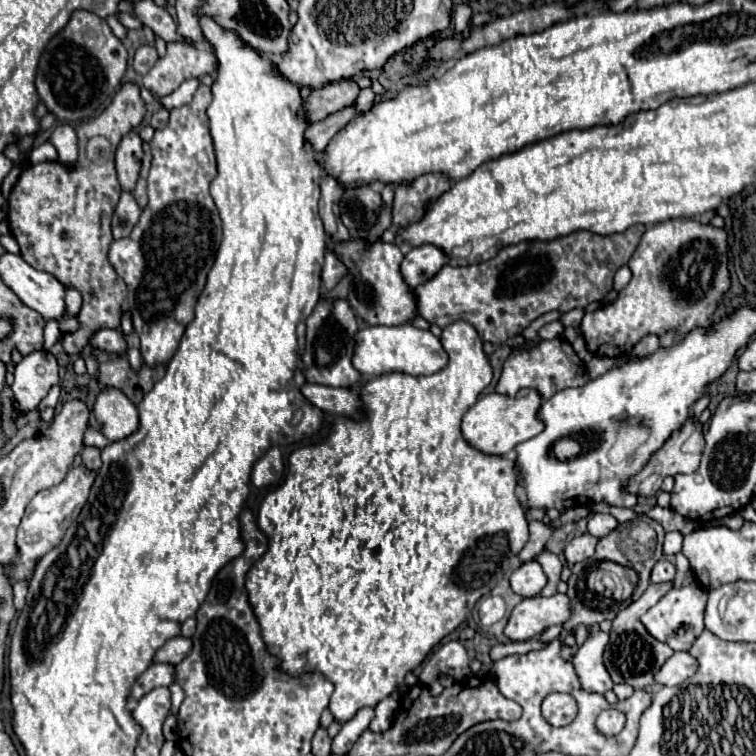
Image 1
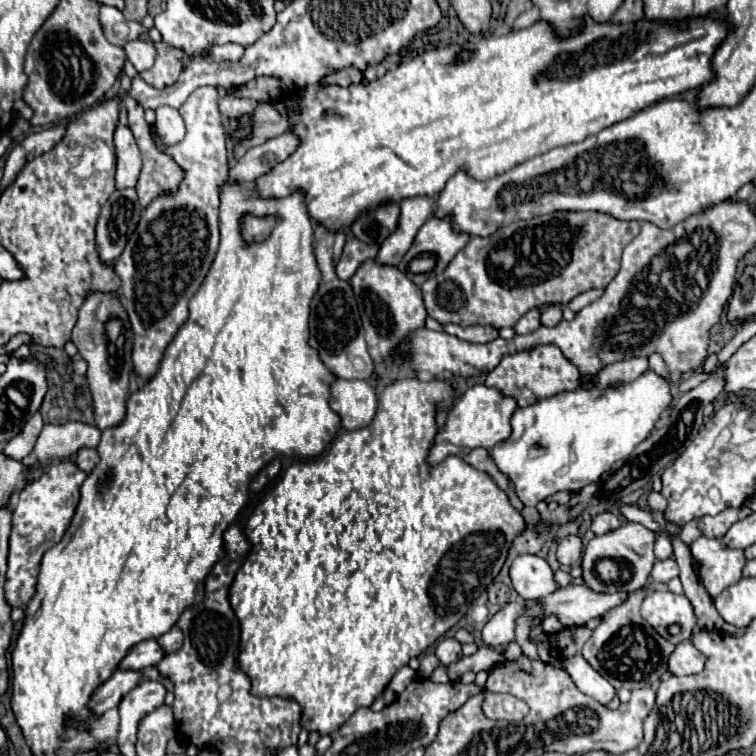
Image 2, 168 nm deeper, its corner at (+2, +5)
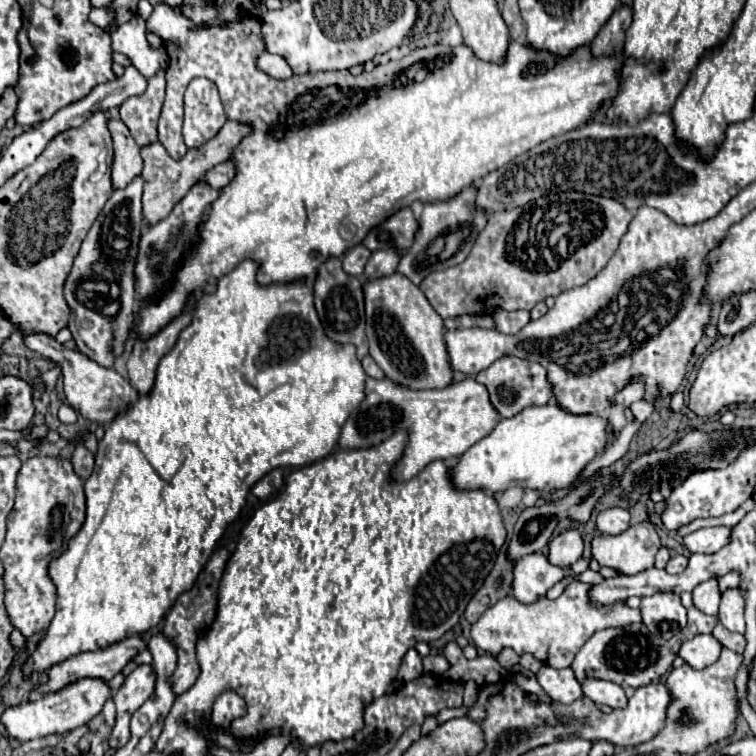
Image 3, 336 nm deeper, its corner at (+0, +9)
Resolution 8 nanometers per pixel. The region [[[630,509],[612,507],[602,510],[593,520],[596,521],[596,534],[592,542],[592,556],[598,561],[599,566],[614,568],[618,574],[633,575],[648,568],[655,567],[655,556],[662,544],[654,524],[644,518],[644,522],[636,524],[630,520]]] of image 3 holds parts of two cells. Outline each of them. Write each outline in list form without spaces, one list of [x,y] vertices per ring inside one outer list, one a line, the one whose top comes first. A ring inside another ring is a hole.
[[[620,507],[602,510],[593,518],[598,528],[596,532],[601,535],[616,535],[626,531],[633,522],[628,513],[632,513],[630,509]]]
[[[646,518],[644,522],[632,525],[626,531],[616,535],[594,534],[592,542],[592,556],[598,561],[599,566],[614,568],[618,574],[633,575],[648,568],[655,567],[655,556],[662,544],[654,524]]]

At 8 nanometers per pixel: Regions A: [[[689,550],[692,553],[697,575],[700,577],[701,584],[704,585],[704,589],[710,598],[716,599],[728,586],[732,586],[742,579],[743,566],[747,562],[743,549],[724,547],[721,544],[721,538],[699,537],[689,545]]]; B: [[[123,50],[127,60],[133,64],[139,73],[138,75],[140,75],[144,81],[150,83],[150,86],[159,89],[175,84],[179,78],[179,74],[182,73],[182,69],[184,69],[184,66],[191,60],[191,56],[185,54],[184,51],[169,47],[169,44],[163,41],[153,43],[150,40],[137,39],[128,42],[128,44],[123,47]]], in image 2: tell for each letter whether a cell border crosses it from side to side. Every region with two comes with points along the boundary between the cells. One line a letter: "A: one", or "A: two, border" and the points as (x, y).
A: one
B: two, border (155, 43), (156, 56), (153, 63), (149, 68), (139, 73)

